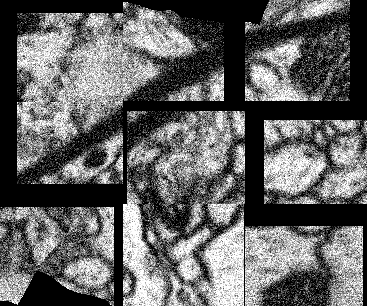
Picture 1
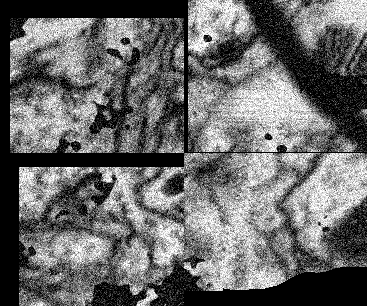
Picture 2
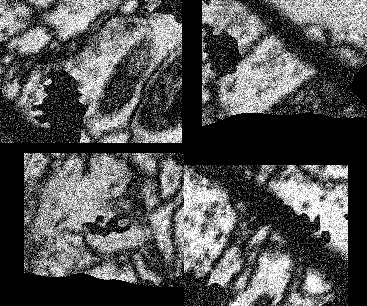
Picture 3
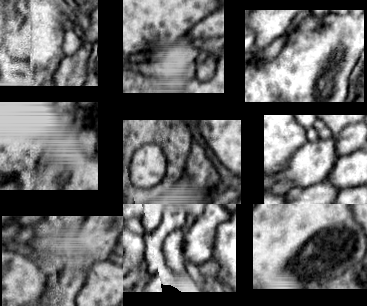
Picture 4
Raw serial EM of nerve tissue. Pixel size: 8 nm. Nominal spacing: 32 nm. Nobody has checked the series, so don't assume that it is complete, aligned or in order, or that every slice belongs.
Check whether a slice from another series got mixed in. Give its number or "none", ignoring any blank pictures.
none

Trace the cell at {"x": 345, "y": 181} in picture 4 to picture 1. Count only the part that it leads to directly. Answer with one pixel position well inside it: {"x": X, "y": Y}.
{"x": 339, "y": 186}

